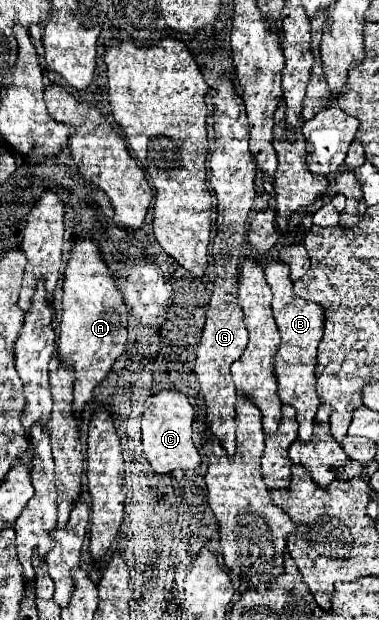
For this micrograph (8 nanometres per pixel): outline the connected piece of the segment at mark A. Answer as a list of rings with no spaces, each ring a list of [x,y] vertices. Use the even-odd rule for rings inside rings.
[[[92,239],[80,241],[72,249],[64,271],[62,321],[60,321],[60,363],[74,367],[74,411],[80,415],[92,399],[94,387],[108,377],[116,359],[126,351],[126,305],[116,289],[106,263],[100,257],[98,245]],[[76,317],[76,319],[74,319]]]

